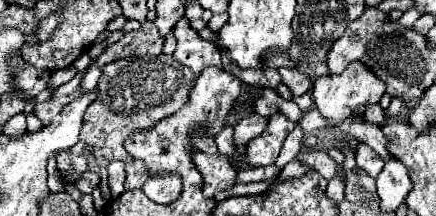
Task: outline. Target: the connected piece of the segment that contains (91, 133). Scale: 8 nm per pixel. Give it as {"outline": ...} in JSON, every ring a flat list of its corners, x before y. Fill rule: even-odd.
{"outline":[[167,54,123,58,103,66,97,84,97,100,93,100,83,116,83,130,79,142,63,150,57,158,57,170,65,182,73,184,85,170,97,172,101,182,107,182,107,164,113,160,131,160,125,152,125,138,137,128,149,128,161,118,171,116,187,104,189,92,195,86,195,74]]}

